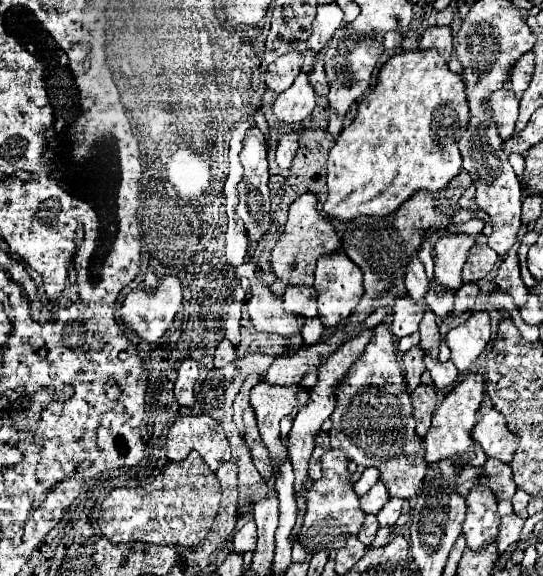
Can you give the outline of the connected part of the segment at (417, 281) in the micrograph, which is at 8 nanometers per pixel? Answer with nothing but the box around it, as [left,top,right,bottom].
[405,255,429,303]

